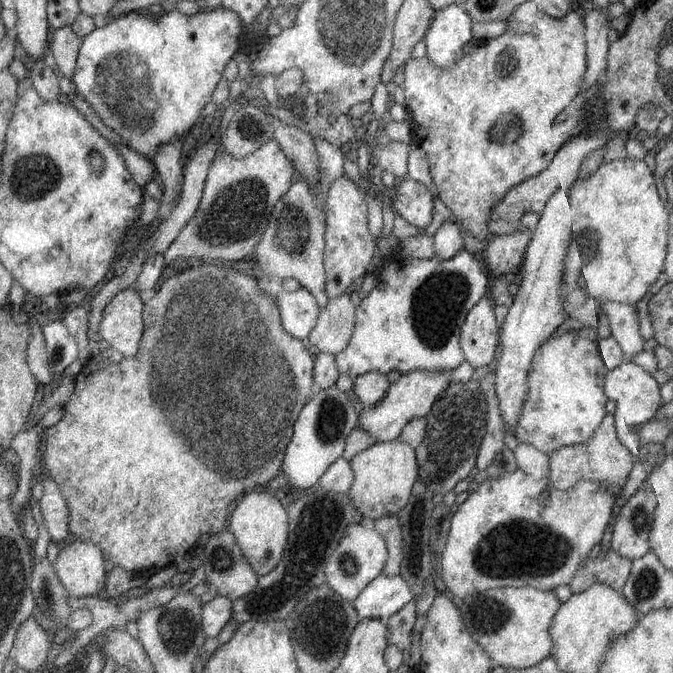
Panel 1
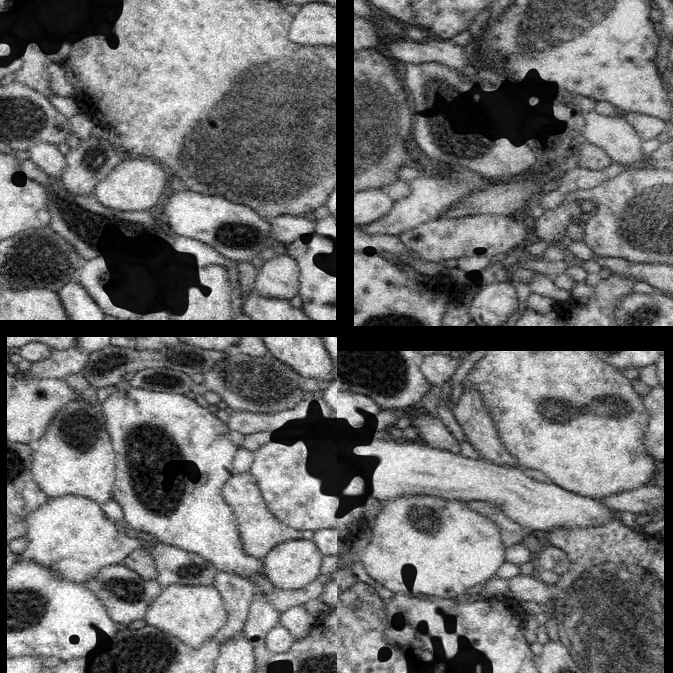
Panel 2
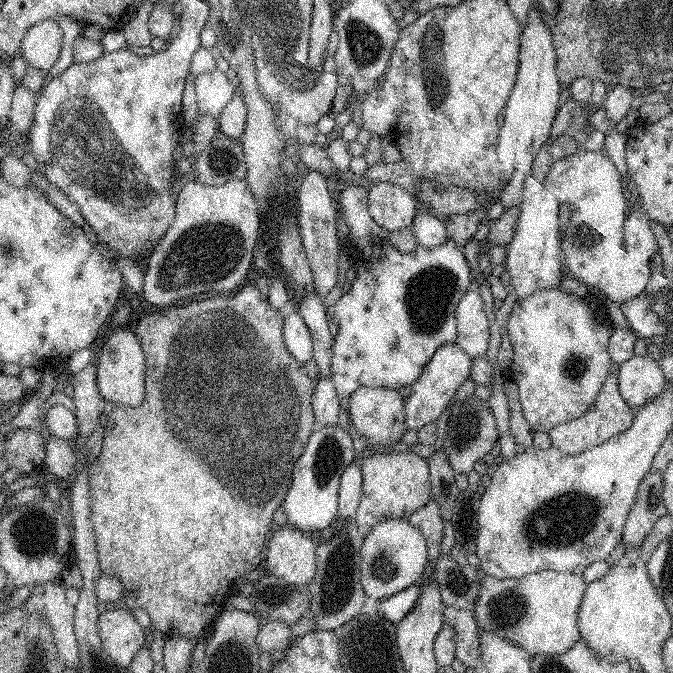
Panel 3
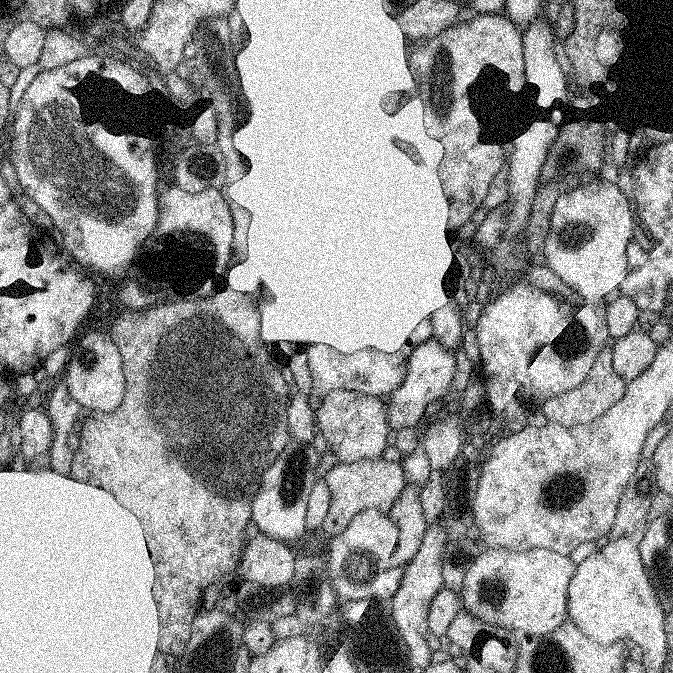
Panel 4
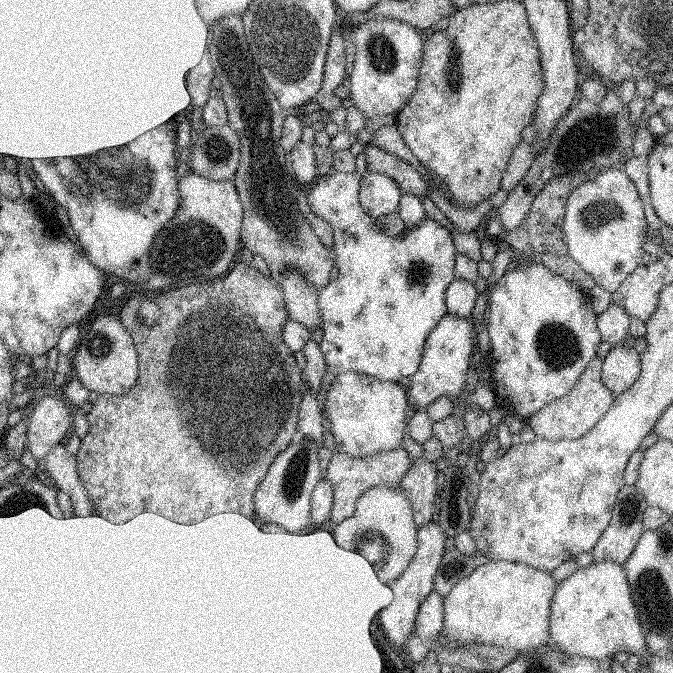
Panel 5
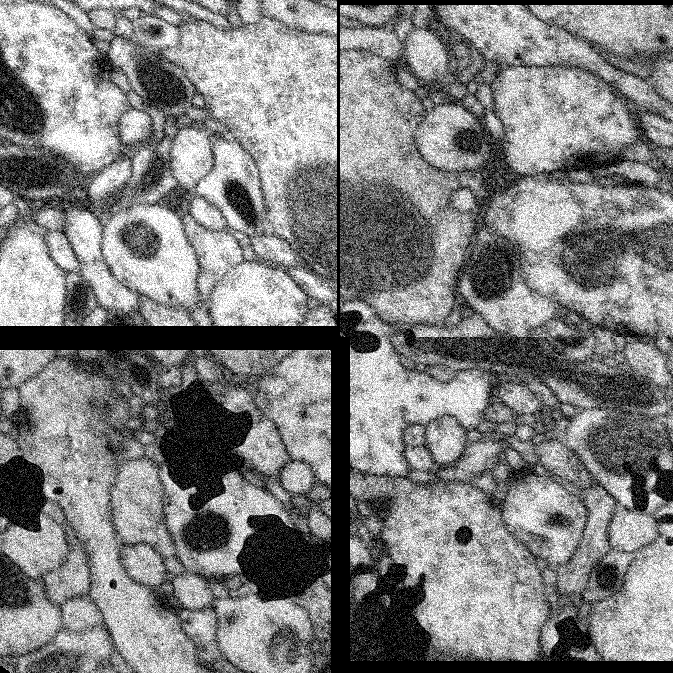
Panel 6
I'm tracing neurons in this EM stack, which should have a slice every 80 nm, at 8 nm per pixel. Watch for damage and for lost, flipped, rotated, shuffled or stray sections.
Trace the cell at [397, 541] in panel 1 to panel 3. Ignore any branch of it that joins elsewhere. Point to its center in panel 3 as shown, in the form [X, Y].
[428, 518]

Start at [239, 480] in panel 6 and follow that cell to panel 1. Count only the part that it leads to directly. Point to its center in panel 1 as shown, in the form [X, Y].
[564, 405]

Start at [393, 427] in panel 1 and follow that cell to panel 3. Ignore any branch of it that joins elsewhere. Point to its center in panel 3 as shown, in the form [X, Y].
[431, 394]

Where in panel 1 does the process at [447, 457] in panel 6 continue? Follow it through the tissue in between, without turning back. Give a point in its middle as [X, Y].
[412, 200]

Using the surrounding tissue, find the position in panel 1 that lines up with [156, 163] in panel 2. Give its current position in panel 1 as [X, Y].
[241, 503]

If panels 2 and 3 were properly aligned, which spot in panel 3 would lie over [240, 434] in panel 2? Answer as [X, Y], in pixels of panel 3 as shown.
[516, 444]

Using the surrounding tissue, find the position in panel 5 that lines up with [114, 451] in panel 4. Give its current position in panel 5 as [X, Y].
[125, 437]

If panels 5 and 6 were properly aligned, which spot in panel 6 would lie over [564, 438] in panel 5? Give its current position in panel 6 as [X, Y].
[120, 482]

